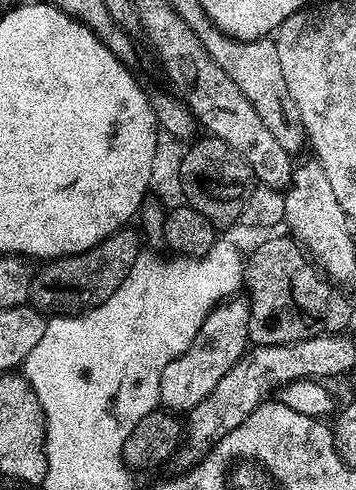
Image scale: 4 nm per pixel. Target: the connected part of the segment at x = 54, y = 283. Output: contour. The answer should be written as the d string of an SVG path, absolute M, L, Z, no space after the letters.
M133 228L116 230L111 237L103 239L87 252L68 254L66 258L46 261L42 265L45 267L42 270L40 267L34 273L29 302L36 309L53 316L72 316L103 304L103 300L110 298L115 288L119 288L119 284L127 280L127 272L131 272L137 255L142 253L142 239L138 231L134 230Z

